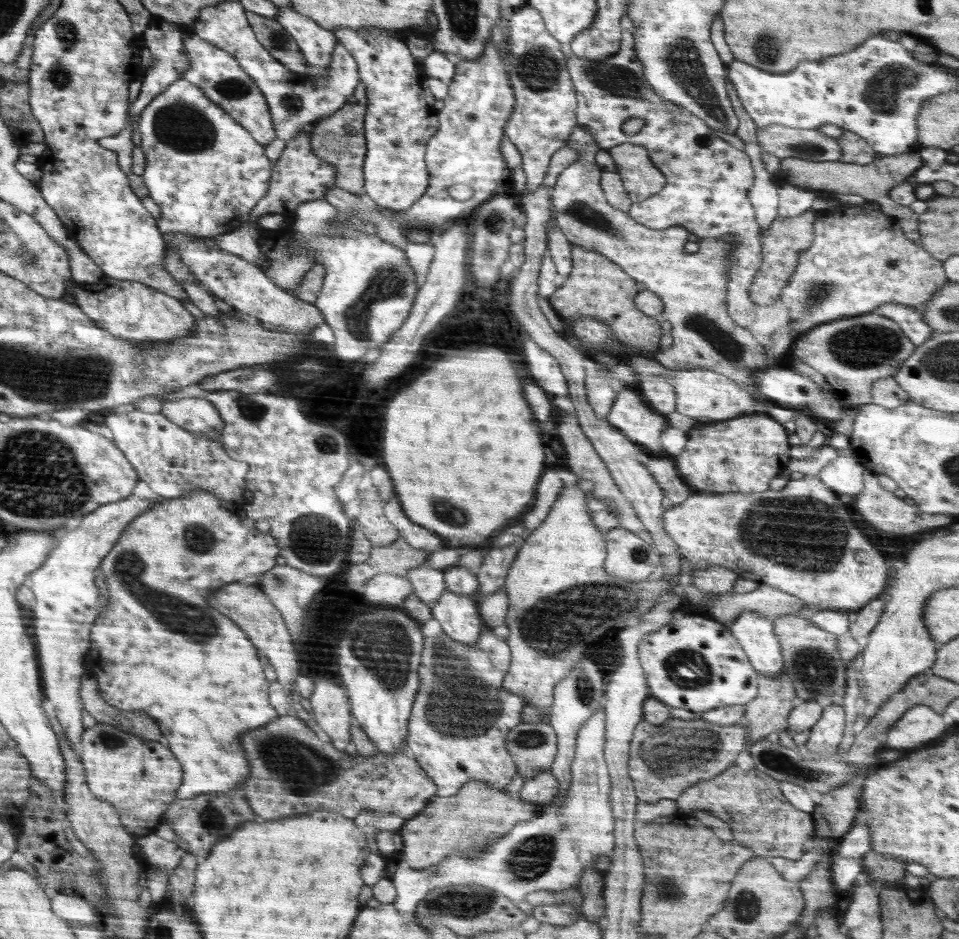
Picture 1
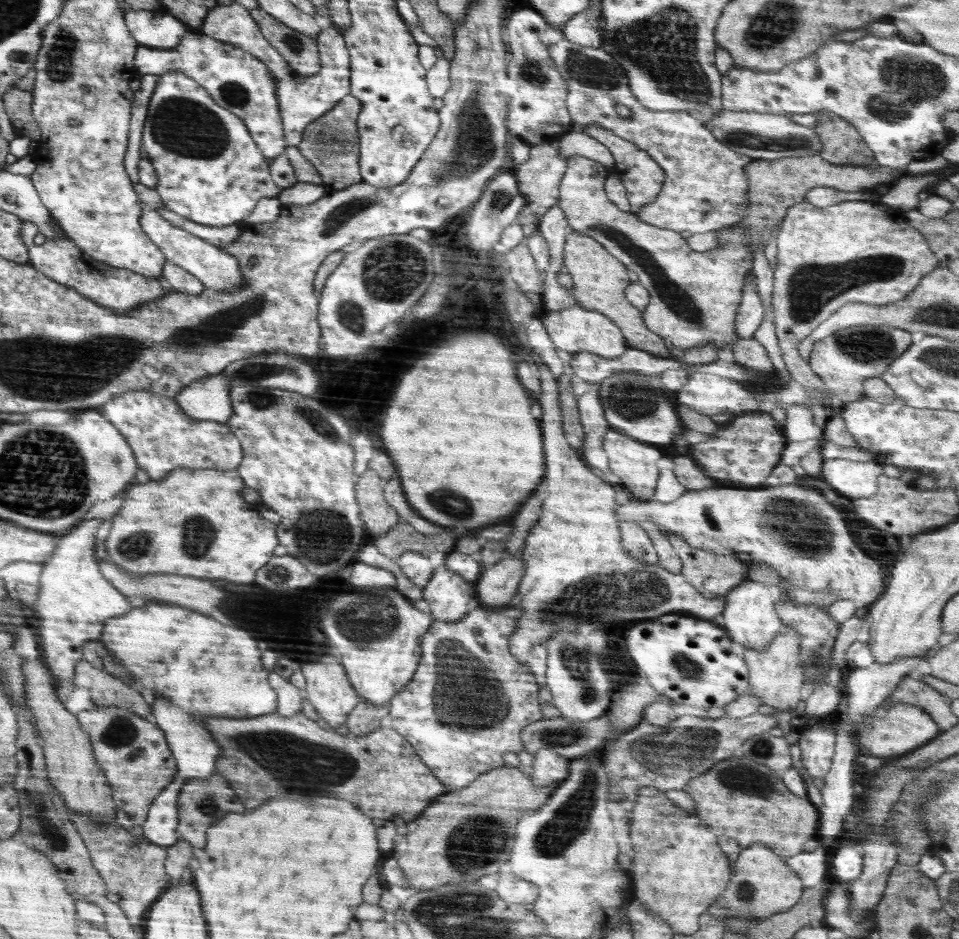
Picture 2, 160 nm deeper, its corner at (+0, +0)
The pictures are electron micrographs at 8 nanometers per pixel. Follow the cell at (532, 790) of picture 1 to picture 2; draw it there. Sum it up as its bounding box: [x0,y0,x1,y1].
[530,748,569,788]

